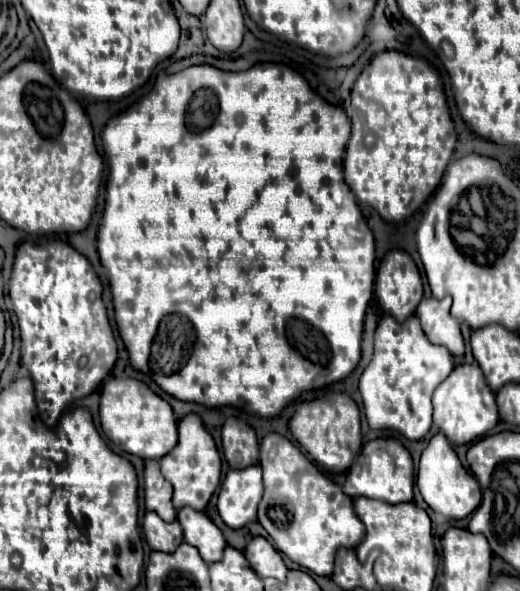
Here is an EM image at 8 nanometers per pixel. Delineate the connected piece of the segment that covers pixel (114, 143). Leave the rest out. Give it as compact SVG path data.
M258 62L244 72L224 72L210 64L190 66L178 74L162 72L158 74L154 88L146 98L142 98L142 102L108 120L102 134L102 142L110 164L110 176L106 182L104 212L98 226L98 254L110 278L112 304L116 312L114 318L130 354L130 364L136 370L150 374L148 360L150 360L150 346L156 336L156 326L164 314L172 312L188 316L198 334L194 354L192 358L186 358L188 364L182 366L178 374L154 374L154 382L164 392L168 392L178 400L198 402L210 408L238 406L262 418L272 418L278 416L284 410L284 406L292 402L300 392L340 382L358 366L362 324L366 306L372 298L372 284L374 284L374 236L368 227L367 219L362 216L356 204L350 186L346 186L344 182L342 158L348 138L350 138L350 118L346 116L346 112L340 106L334 106L326 102L322 96L318 96L310 88L306 78L298 74L294 68L272 62Z

